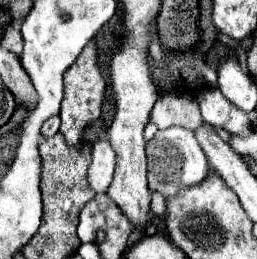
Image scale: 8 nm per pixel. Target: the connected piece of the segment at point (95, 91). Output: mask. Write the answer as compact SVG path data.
M91 42L91 44L87 44L87 48L83 48L83 52L75 60L75 64L65 72L65 96L63 96L63 104L61 104L61 128L59 128L59 132L65 136L65 140L69 144L81 142L83 130L93 120L97 120L101 116L105 86L107 86L105 78L101 76L101 70L97 64L97 46L95 46L95 42Z

